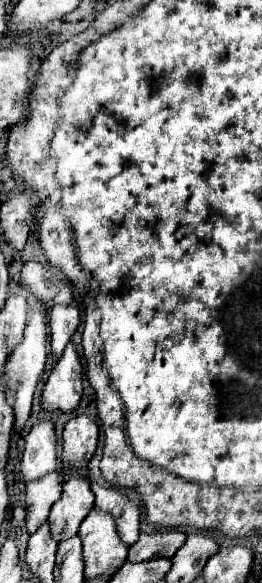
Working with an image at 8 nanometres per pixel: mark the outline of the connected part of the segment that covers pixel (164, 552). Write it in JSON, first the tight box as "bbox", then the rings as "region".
{"bbox":[127,529,187,563],"region":[[[163,529],[157,533],[139,533],[139,539],[135,545],[129,547],[127,561],[129,563],[143,563],[155,557],[167,557],[171,559],[175,551],[185,543],[187,535],[177,529]]]}

